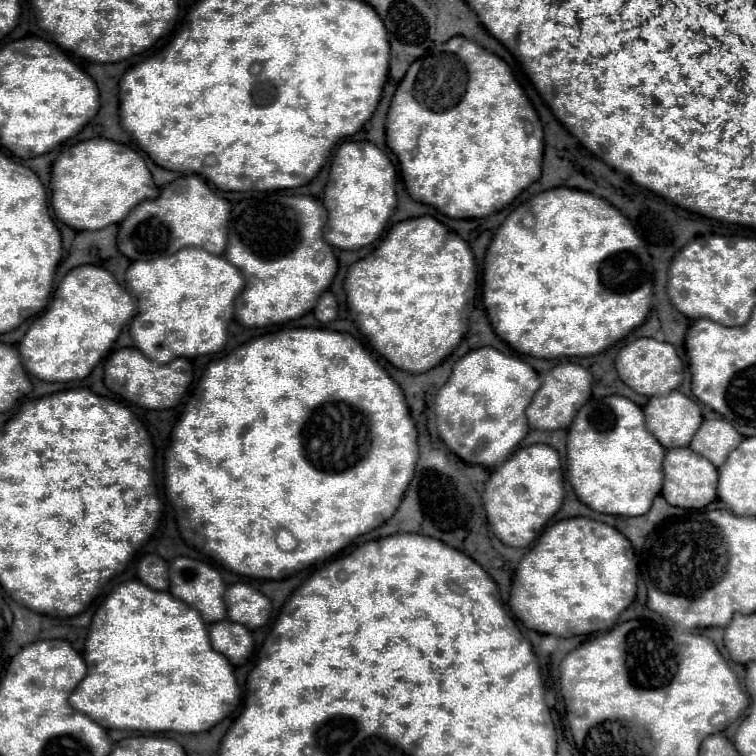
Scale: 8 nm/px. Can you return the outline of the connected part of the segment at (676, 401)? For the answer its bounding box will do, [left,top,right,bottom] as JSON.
[643,390,703,448]

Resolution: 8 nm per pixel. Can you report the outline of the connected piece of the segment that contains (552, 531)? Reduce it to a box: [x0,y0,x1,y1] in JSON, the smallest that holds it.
[509,518,641,638]

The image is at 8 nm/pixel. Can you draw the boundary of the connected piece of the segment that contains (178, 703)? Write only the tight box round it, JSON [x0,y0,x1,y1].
[69,580,239,734]

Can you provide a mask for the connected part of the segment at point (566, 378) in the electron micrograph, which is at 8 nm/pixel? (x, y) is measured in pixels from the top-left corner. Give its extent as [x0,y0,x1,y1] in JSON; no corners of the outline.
[527,362,591,430]

